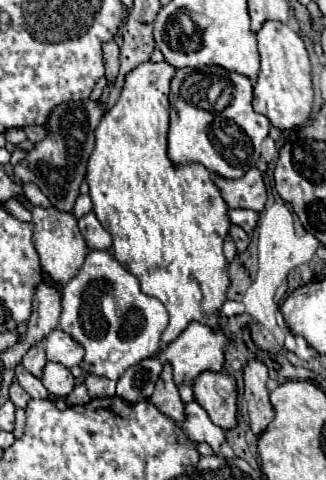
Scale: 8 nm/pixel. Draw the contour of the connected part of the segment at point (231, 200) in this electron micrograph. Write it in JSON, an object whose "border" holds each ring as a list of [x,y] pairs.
{"border":[[[251,167],[239,181],[227,181],[225,177],[215,175],[215,185],[223,193],[223,199],[231,209],[261,211],[265,207],[267,191],[257,167]]]}

